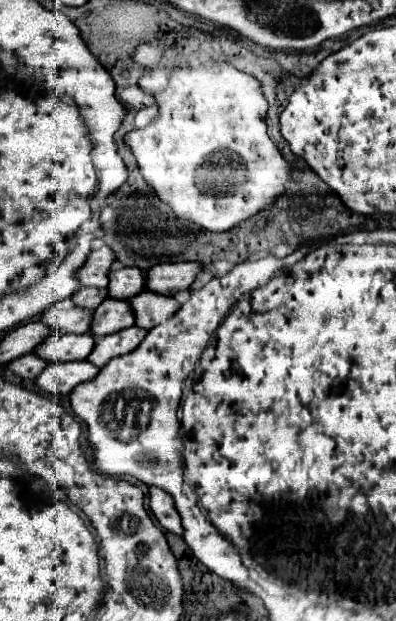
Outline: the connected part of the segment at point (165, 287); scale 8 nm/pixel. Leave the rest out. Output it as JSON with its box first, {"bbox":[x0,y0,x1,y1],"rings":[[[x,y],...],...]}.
{"bbox":[146,263,200,295],"rings":[[[158,263],[146,271],[146,289],[160,295],[174,295],[190,289],[200,271],[200,263]]]}

